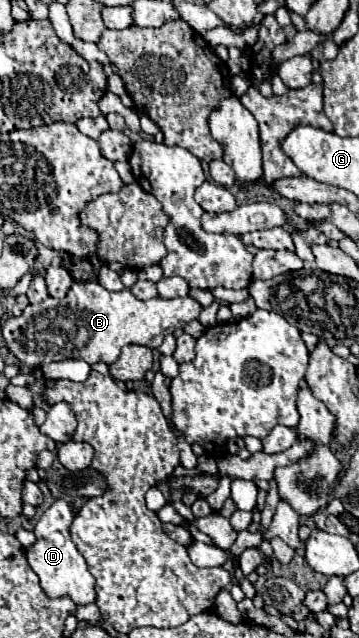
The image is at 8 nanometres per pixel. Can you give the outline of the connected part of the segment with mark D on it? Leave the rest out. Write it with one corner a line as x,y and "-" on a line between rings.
57,499
41,515
41,519
37,521
37,525
33,529
37,541
27,549
27,561
29,561
31,569
37,573
41,587
49,597
69,595
77,605
85,605
85,603
95,601
95,581
87,569
85,559
81,557
81,553
77,551
77,547
71,541
71,533
69,533
71,521
73,521
71,507
63,499

